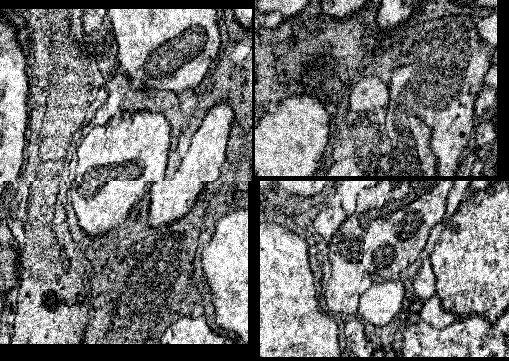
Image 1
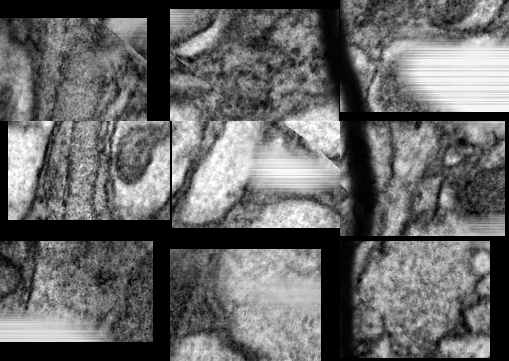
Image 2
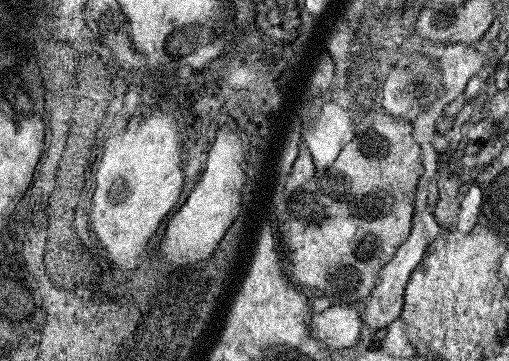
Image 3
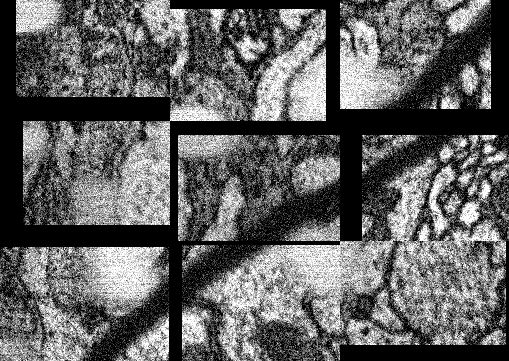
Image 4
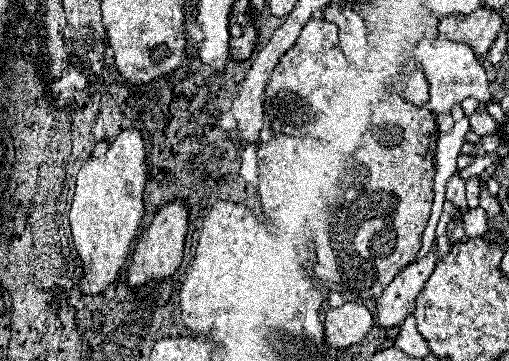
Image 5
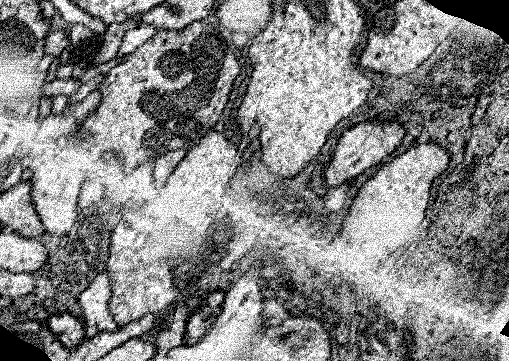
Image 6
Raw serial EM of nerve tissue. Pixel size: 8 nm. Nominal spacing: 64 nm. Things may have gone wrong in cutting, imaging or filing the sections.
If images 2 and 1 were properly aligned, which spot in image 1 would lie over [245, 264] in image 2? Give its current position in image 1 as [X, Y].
[221, 251]

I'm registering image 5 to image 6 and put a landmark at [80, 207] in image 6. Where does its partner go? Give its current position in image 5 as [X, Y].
[413, 71]

